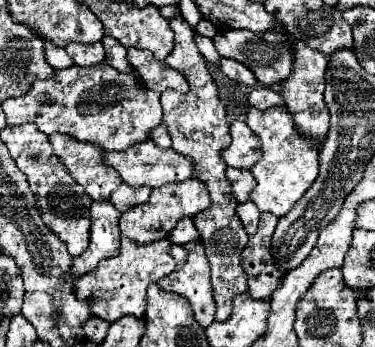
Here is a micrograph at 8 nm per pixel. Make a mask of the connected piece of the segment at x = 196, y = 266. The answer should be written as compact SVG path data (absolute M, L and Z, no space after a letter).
M201 241L183 245L187 249L187 261L181 269L175 269L167 277L159 279L159 287L167 293L177 293L191 303L193 317L201 327L209 327L215 321L215 301L209 281L209 261Z

